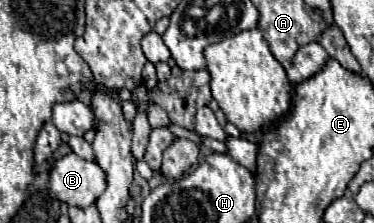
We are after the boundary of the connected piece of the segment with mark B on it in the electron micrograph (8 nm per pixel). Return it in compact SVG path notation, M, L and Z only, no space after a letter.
M73 153L55 159L49 169L47 193L65 205L89 207L105 191L105 173L95 161L85 161Z

